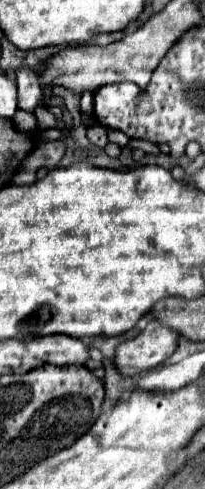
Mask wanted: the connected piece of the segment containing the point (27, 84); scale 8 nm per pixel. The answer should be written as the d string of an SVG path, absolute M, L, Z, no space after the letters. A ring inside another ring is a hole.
M31 69L17 71L17 107L23 111L35 111L41 101L43 91L37 83L37 73Z

